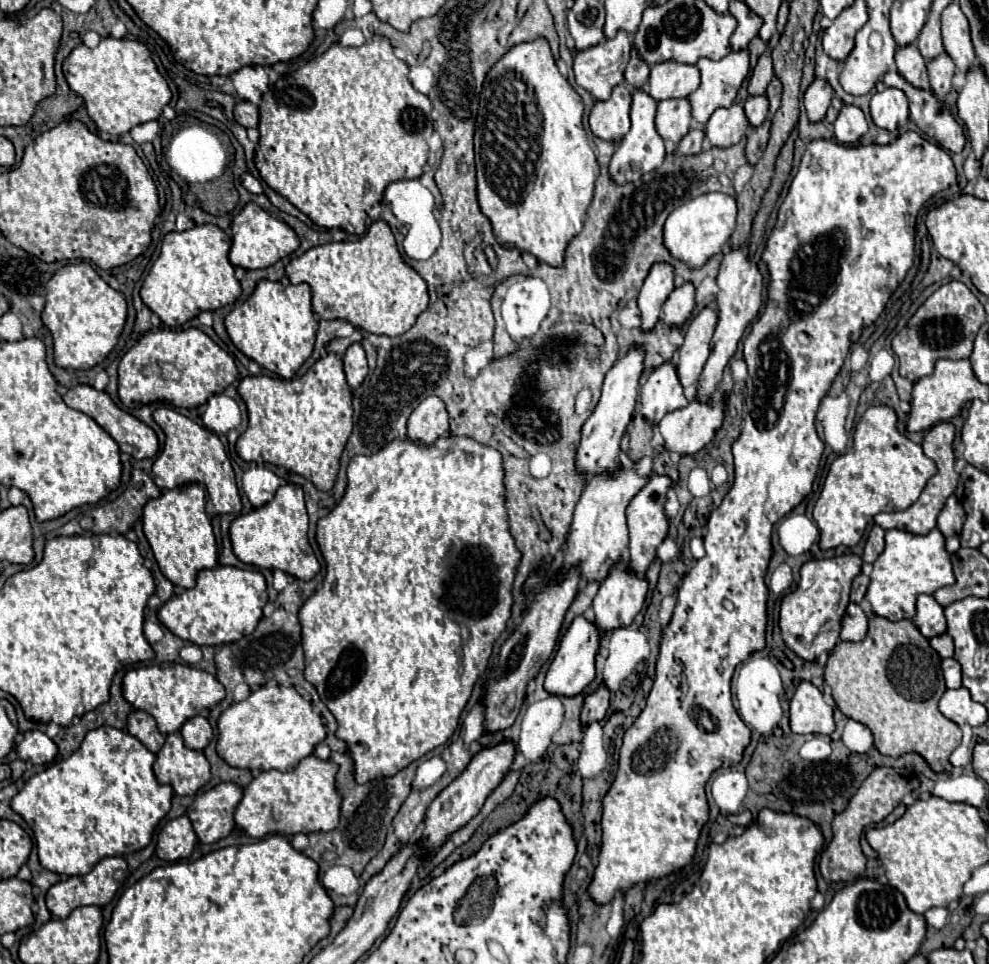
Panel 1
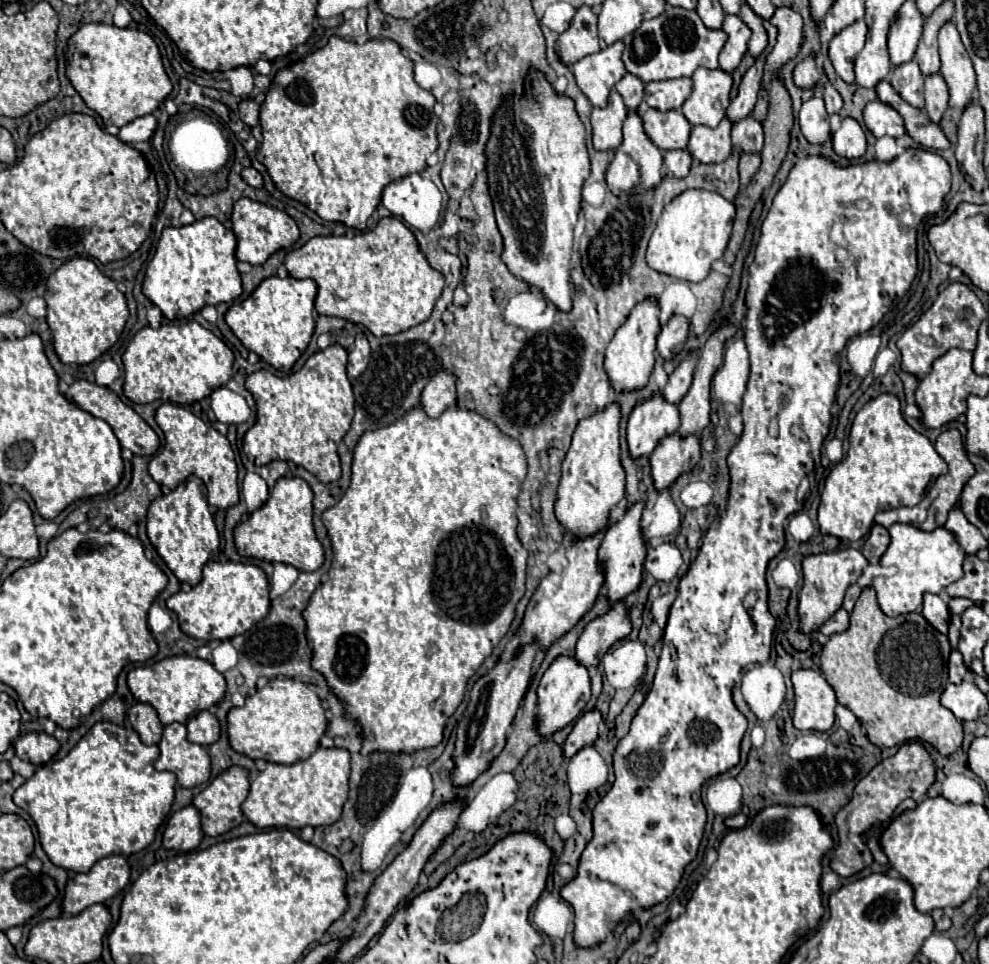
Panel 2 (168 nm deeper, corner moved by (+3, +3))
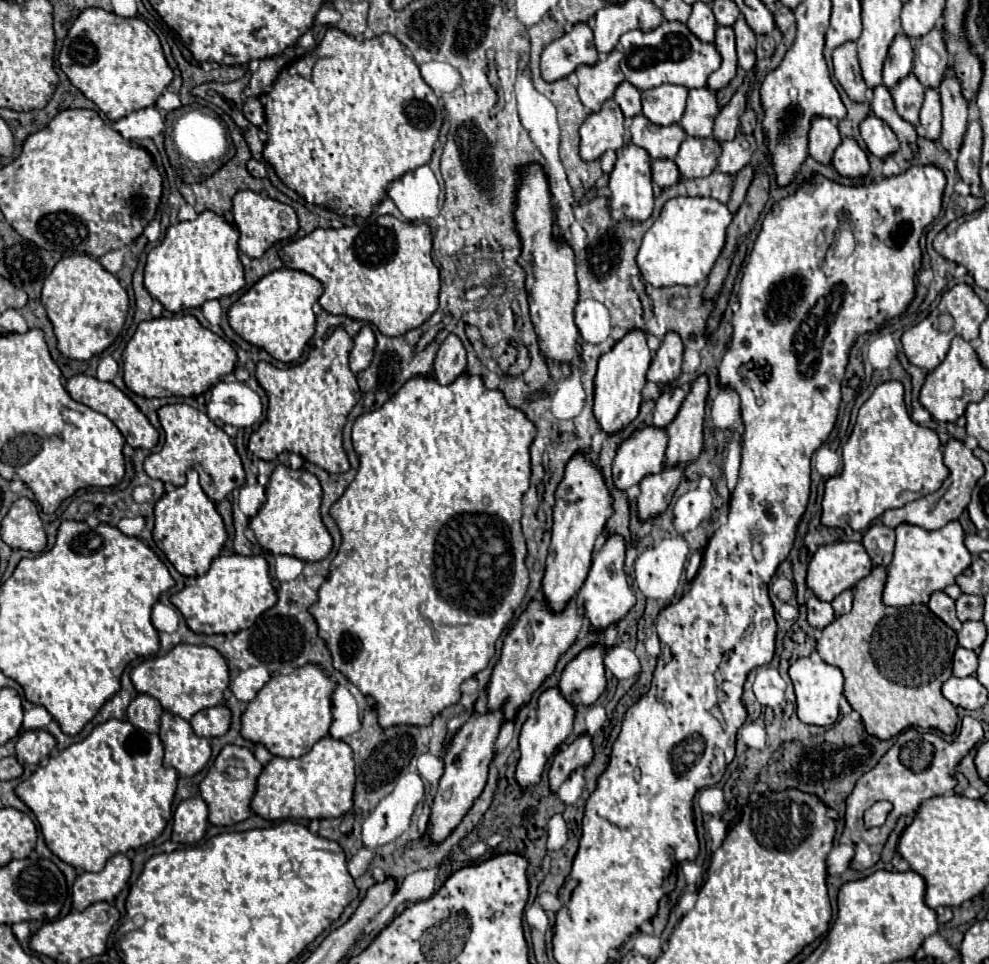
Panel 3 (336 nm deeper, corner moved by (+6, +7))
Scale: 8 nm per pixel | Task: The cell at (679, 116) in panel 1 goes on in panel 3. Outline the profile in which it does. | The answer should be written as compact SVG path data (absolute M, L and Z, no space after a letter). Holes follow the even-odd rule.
M643 114L633 116L631 142L645 148L651 158L671 158L673 160L685 136L687 134L679 124L659 126L647 120Z

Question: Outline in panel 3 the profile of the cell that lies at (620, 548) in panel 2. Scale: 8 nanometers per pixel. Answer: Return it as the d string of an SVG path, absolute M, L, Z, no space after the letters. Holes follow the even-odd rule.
M609 534L605 544L599 548L597 556L593 558L589 576L581 592L577 594L577 602L585 606L585 614L589 616L593 628L607 628L609 624L619 622L635 604L635 594L631 590L623 566L625 566L625 538L621 534Z

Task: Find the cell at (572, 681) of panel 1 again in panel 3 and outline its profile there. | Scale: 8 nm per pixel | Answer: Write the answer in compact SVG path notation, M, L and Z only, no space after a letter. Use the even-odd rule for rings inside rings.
M559 686L547 688L539 694L535 716L525 720L525 724L521 728L521 734L519 734L521 758L519 758L519 764L517 764L515 778L523 788L529 788L529 786L533 786L541 780L541 774L543 774L543 768L545 768L547 760L553 756L557 746L571 734L573 720L575 720L575 704L561 694Z

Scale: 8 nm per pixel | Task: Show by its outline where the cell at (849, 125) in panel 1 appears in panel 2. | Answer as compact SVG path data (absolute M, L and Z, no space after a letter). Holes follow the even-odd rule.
M852 118L842 120L842 126L832 134L832 142L834 142L834 152L840 158L858 160L866 152L866 136L860 124Z

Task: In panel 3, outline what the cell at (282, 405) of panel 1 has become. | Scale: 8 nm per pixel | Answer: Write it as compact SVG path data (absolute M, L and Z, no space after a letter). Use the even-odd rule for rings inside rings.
M337 328L323 344L323 348L313 348L305 362L289 366L285 370L275 368L267 362L259 362L255 378L267 392L267 416L259 428L249 438L249 450L269 462L281 452L295 452L303 460L331 472L347 472L349 460L343 452L343 424L347 414L359 400L357 378L349 370L349 352L353 348L351 336Z

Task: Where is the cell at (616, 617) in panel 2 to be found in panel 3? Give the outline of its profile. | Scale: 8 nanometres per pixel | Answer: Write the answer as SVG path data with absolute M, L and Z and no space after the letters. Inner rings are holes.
M593 644L583 648L563 670L559 688L561 694L579 704L593 704L605 690L605 668L603 668L605 646Z

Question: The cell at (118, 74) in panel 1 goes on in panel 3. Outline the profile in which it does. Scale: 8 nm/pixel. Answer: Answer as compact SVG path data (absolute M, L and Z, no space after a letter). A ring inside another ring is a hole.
M87 8L67 32L59 52L61 70L85 98L95 102L109 120L153 106L173 80L157 34L141 18L119 18L101 8Z

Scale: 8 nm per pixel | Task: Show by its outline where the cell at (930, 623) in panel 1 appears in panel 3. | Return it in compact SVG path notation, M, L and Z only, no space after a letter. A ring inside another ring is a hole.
M933 592L929 598L929 610L941 618L949 628L953 628L955 632L961 630L961 622L955 616L955 600L951 600L945 592Z

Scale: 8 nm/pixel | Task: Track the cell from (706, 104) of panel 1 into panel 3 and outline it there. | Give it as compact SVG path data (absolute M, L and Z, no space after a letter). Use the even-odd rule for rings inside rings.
M707 86L691 88L687 96L687 108L681 118L681 126L687 132L687 136L707 138L713 132L713 122L717 114L719 114L719 104L715 92L709 90Z

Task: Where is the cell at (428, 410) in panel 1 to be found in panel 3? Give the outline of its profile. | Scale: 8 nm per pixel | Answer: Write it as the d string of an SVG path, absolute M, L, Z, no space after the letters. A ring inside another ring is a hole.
M449 334L449 338L441 344L435 364L433 364L433 378L447 386L451 382L455 382L463 372L465 372L465 348L461 344L461 340L453 334Z

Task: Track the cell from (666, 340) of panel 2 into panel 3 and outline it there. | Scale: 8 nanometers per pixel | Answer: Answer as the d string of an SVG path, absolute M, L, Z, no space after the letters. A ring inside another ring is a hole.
M667 332L659 350L653 354L647 380L671 384L681 374L681 356L683 356L683 342L677 332Z

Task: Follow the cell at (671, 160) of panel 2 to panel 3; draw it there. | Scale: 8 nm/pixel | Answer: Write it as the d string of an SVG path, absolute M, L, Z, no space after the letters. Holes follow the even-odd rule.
M659 158L651 162L651 170L653 170L653 180L657 186L665 188L665 186L673 186L675 182L679 182L679 168L673 160L667 158Z

